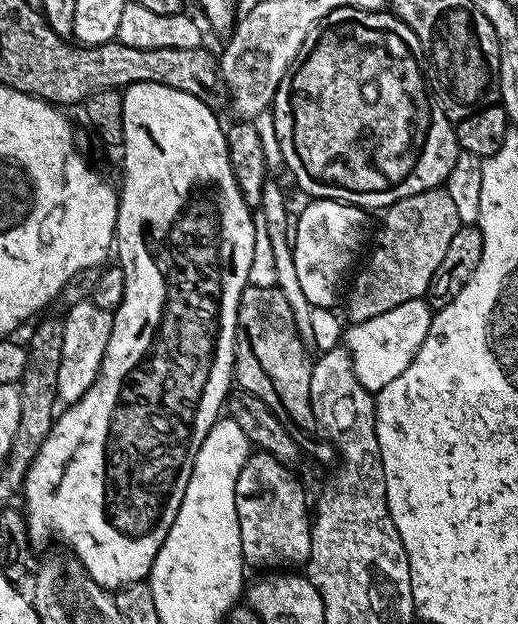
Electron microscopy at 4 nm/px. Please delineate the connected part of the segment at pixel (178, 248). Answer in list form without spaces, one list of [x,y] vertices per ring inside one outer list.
[[[140,82],[134,86],[126,86],[123,90],[123,151],[125,150],[125,159],[122,160],[121,166],[125,171],[121,174],[121,186],[119,185],[119,197],[117,200],[117,232],[115,235],[115,258],[122,267],[128,268],[133,266],[133,279],[130,277],[125,283],[125,292],[121,296],[119,308],[112,311],[113,327],[111,328],[111,336],[107,340],[107,352],[103,356],[103,364],[99,368],[99,376],[95,380],[95,384],[91,384],[91,388],[87,388],[87,392],[78,402],[66,405],[65,411],[56,415],[51,432],[47,436],[47,440],[43,442],[43,448],[39,448],[39,452],[35,456],[35,460],[31,464],[31,468],[25,477],[23,487],[23,499],[25,498],[25,506],[23,505],[23,513],[29,523],[29,541],[34,547],[40,548],[48,538],[57,537],[59,541],[66,542],[68,549],[76,558],[78,558],[87,573],[92,576],[100,586],[105,587],[110,592],[116,592],[122,586],[130,586],[133,582],[139,582],[148,579],[149,570],[153,566],[155,556],[159,552],[159,548],[163,544],[163,540],[167,536],[167,532],[171,528],[171,524],[175,524],[175,516],[179,512],[179,504],[183,500],[183,496],[187,492],[187,480],[191,480],[191,472],[195,464],[195,456],[199,452],[199,448],[203,444],[203,440],[207,436],[207,432],[211,432],[211,428],[217,423],[219,415],[222,413],[223,407],[226,405],[227,399],[231,393],[231,387],[235,382],[235,367],[237,364],[237,317],[239,316],[239,308],[241,307],[241,297],[245,291],[245,287],[249,285],[249,273],[251,272],[251,256],[255,253],[255,224],[253,223],[253,214],[251,207],[245,203],[243,196],[239,192],[239,184],[235,184],[235,172],[231,172],[231,160],[227,156],[227,140],[225,139],[225,130],[221,122],[217,119],[218,115],[207,104],[203,104],[195,96],[191,96],[187,92],[179,92],[175,88],[167,88],[163,84],[151,84],[150,82]]]

